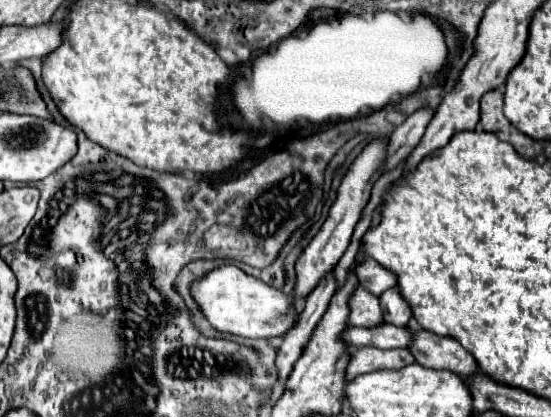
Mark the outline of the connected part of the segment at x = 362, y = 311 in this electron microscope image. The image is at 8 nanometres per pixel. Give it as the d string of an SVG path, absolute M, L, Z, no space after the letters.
M362 286L356 288L356 292L350 298L350 324L360 328L376 328L384 324L380 300L366 292Z

